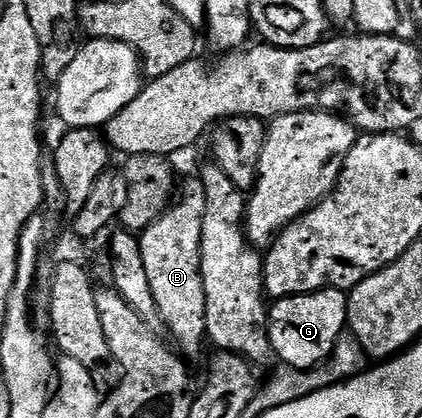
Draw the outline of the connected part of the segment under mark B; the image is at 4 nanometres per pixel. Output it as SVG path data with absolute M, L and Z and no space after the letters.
M197 179L190 180L182 197L159 214L140 234L140 254L144 258L144 274L148 274L148 286L152 286L152 298L156 298L158 316L163 319L174 335L173 343L187 361L193 362L202 356L202 347L207 347L206 307L204 306L204 278L200 274L200 250L202 249L202 227L206 195Z

